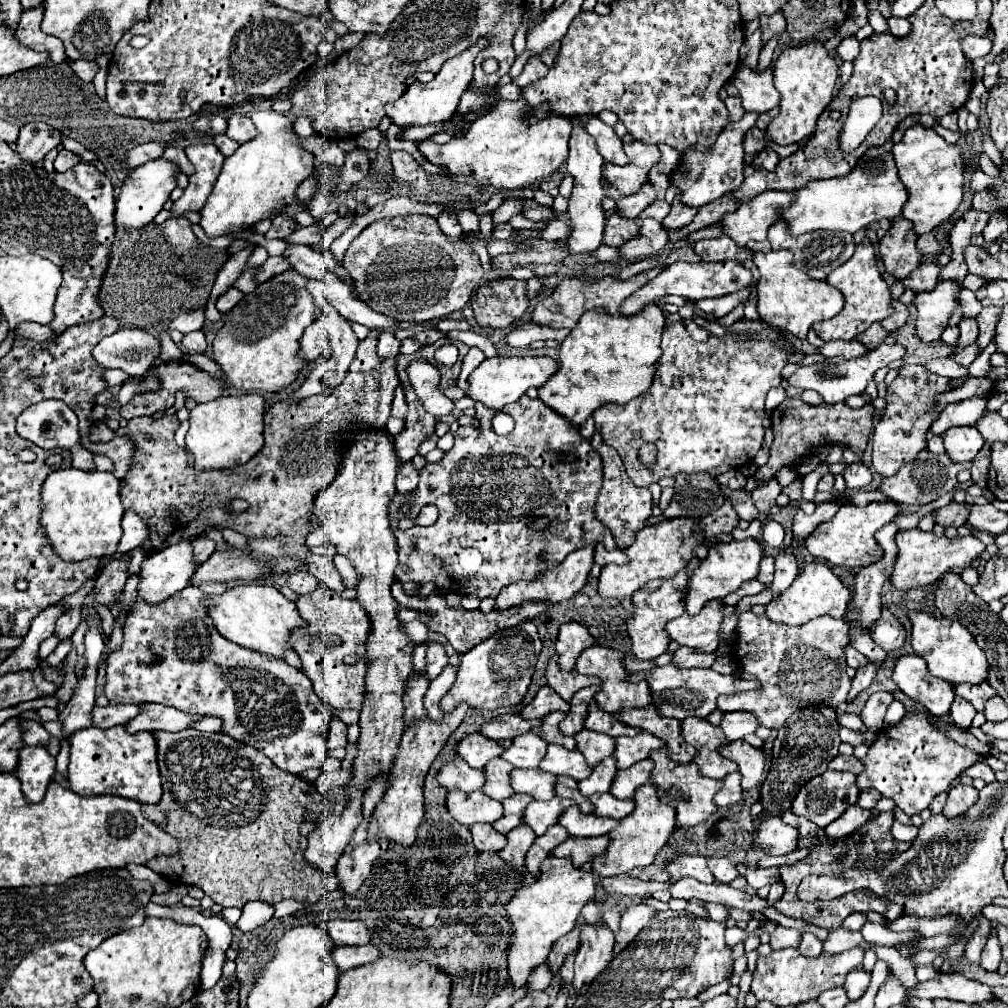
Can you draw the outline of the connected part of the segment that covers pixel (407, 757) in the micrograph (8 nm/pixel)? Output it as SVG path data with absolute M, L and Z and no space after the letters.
M465 703L457 705L457 709L453 709L453 713L445 715L443 721L433 723L431 719L415 719L403 733L401 743L397 747L397 759L393 761L393 779L389 783L389 789L385 791L381 803L377 803L377 811L375 811L375 835L387 837L389 841L397 841L403 845L413 845L415 841L415 831L419 827L419 823L423 821L425 809L423 809L423 781L425 775L431 767L431 763L435 761L435 757L439 755L439 751L443 749L447 737L459 727L459 723L465 719L467 707Z

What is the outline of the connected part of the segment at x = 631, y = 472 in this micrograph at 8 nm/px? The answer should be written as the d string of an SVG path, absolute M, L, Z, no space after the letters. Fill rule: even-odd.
M745 317L727 327L723 337L709 335L707 341L695 341L681 321L667 323L661 341L663 355L657 361L657 371L653 373L651 387L621 407L615 403L599 407L593 413L595 427L603 433L603 441L619 453L629 479L637 487L647 487L661 477L673 477L675 473L705 471L715 477L729 469L739 469L741 465L747 465L761 449L761 417L765 415L765 395L771 387L781 385L781 371L793 355L789 345L791 341L787 339L787 333L763 321L751 321ZM645 441L657 445L657 461L651 467L645 467L637 459L637 451Z

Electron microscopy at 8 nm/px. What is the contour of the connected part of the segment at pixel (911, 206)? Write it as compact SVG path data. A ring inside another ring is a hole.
M913 125L905 131L903 139L893 147L895 163L901 181L909 189L909 201L903 207L903 217L913 221L917 235L933 231L937 225L949 221L963 199L963 165L961 147L947 143L935 129Z

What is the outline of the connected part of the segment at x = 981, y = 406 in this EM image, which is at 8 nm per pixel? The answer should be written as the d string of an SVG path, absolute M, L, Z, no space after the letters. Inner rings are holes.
M989 393L981 397L971 397L963 401L955 401L947 405L941 415L933 421L931 433L943 435L949 427L961 427L961 425L975 425L975 421L985 413L989 401Z

